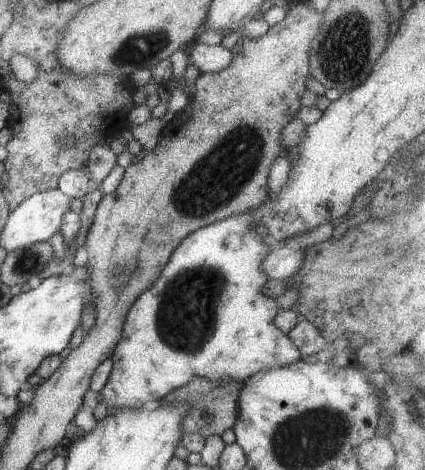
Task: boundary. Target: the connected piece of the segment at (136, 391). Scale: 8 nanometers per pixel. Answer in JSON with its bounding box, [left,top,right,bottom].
[99,213,301,409]

